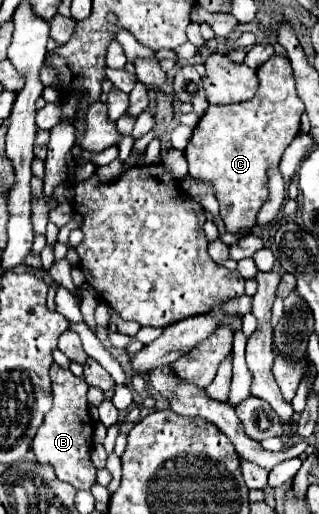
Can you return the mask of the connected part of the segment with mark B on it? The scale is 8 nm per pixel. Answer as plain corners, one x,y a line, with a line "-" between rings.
51,364
51,382
53,382
53,406
45,414
43,424
39,426
33,438
35,458
43,464
51,464
59,480
69,482
77,490
89,490
95,484
95,466
91,464
91,442
93,442
93,418
87,408
87,382
83,376
73,376
71,370
65,370
57,364

